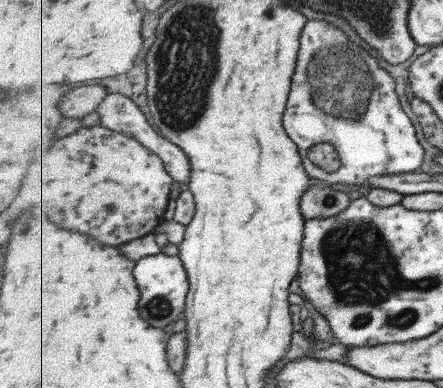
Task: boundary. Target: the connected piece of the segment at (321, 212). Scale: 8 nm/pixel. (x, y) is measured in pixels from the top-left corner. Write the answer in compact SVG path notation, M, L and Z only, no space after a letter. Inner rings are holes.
M310 186L302 200L302 214L306 219L327 219L343 213L352 202L349 194L340 192L335 186Z

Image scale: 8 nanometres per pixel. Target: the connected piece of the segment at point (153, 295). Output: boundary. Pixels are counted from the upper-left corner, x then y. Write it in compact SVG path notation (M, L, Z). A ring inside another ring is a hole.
M165 252L148 255L137 261L134 276L141 293L142 317L160 329L177 322L184 314L185 298L190 293L190 278L183 262Z

